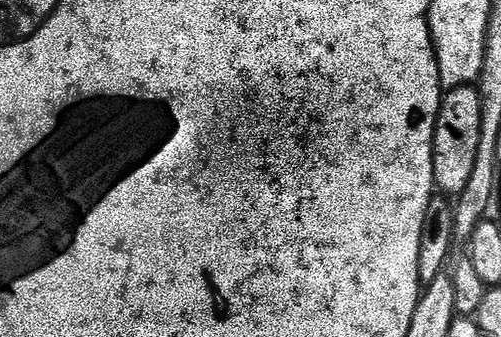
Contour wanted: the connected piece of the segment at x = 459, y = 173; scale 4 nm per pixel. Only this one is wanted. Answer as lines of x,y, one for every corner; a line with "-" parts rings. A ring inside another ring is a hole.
476,86
450,87
442,94
433,138
433,185
446,197
461,195
475,169
475,157
479,157
479,129
483,125
481,111

